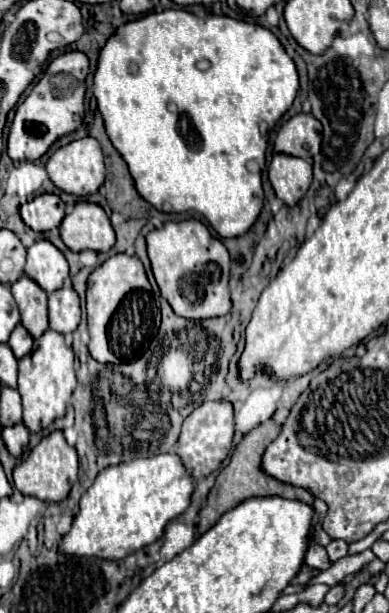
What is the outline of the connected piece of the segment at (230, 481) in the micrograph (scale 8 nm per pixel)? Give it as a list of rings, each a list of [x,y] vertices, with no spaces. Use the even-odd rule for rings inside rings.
[[[266,421],[262,425],[258,425],[254,431],[250,431],[246,437],[242,437],[242,441],[236,445],[232,457],[230,457],[230,463],[220,471],[218,479],[216,479],[216,485],[210,489],[208,493],[208,501],[206,501],[206,507],[200,509],[198,513],[198,525],[196,525],[196,537],[198,539],[202,533],[206,533],[212,525],[216,525],[216,521],[230,509],[234,509],[236,505],[240,505],[242,501],[250,499],[250,497],[266,497],[266,495],[280,495],[280,497],[286,497],[286,499],[296,499],[296,501],[304,501],[306,505],[314,505],[314,495],[306,489],[300,489],[300,487],[292,487],[292,485],[286,485],[286,483],[280,483],[268,475],[262,473],[260,469],[260,459],[262,459],[262,453],[264,449],[278,437],[280,433],[280,427],[274,425],[274,421]]]

